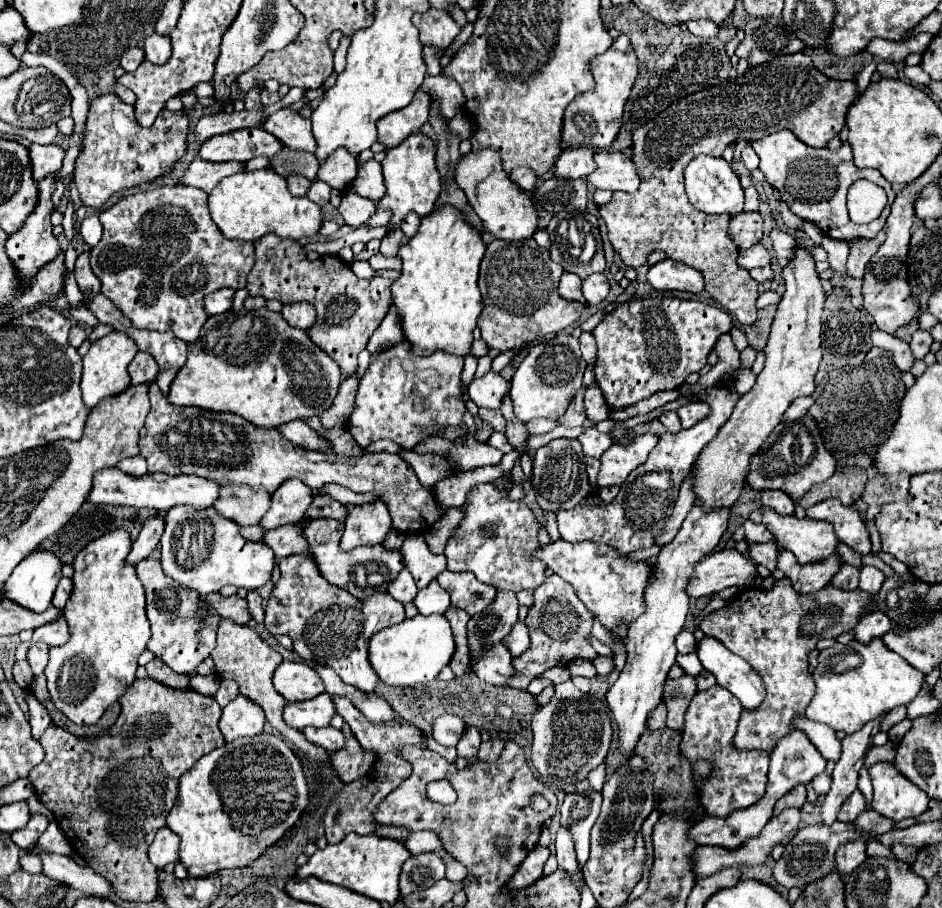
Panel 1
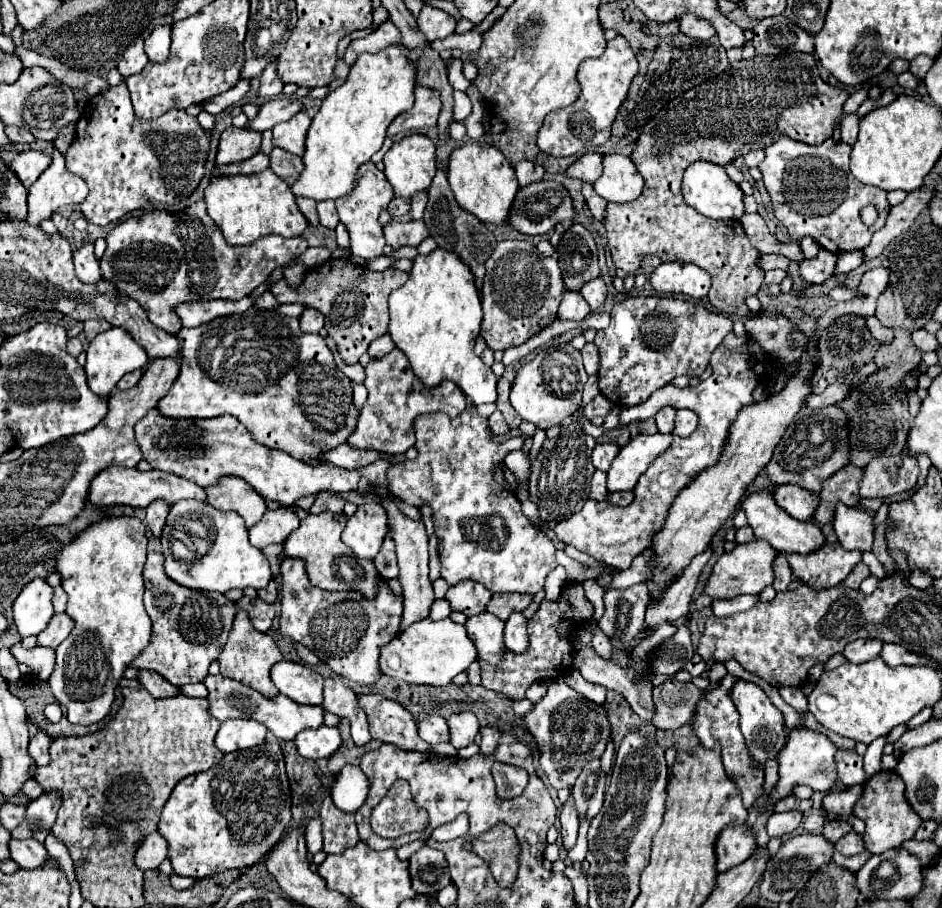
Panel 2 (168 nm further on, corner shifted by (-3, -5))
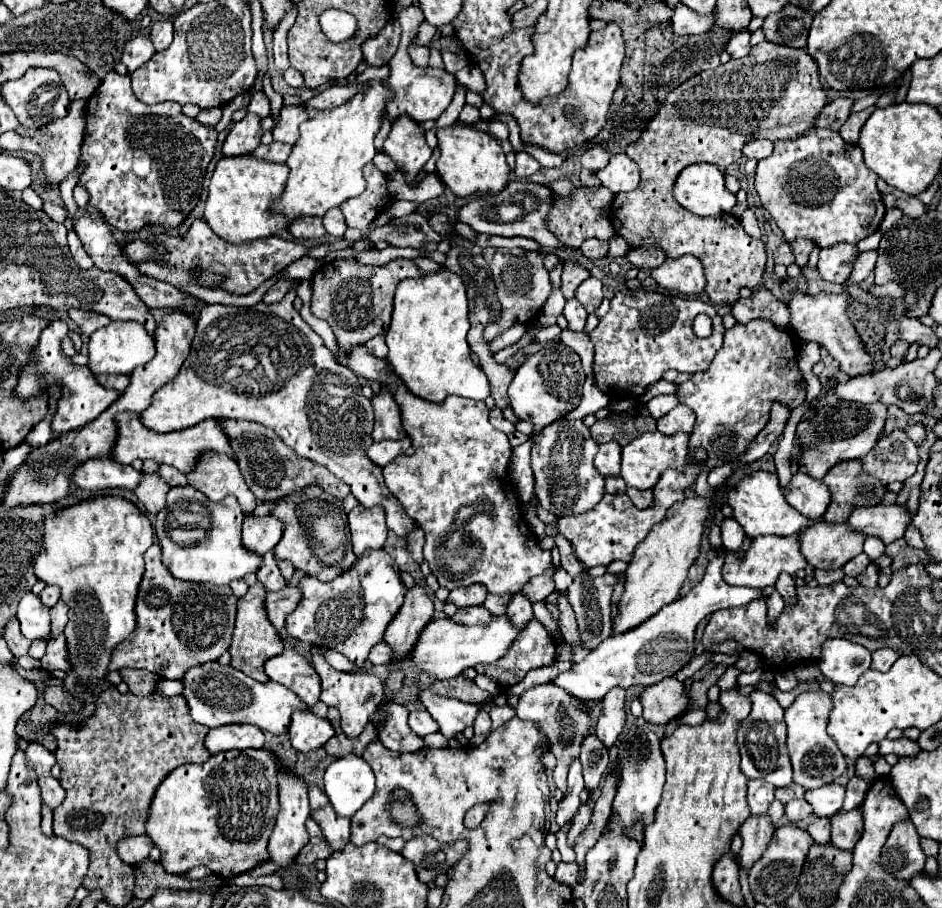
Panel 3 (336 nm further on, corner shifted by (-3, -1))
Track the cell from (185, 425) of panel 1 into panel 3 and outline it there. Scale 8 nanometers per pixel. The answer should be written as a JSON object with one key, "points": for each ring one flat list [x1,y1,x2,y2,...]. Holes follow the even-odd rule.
{"points":[[119,413,117,417,117,427,119,427,119,443,115,445,115,461,119,463,131,463,135,459,153,459,157,463,167,463,177,467,183,473,191,473,201,455,207,451,217,451,217,453,227,453,231,459,235,459,235,451,231,449,231,441,227,433,223,431,223,419,207,419,201,421,199,425,193,425,191,429,179,429,171,433,155,433,147,429,141,421,139,413]]}

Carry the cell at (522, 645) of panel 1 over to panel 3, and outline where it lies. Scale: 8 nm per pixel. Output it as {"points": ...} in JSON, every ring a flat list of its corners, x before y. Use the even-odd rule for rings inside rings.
{"points":[[521,593,513,595,509,607,507,607,507,617,511,619,511,623,517,629,523,629,531,619,533,619,533,609,531,609,531,601,525,599]]}

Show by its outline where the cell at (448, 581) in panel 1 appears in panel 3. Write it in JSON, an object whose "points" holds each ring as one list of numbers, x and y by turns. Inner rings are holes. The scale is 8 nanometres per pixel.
{"points":[[481,583,469,585,469,587,459,587,449,593,447,603,453,603,457,607,471,607,471,605,483,605,487,597,487,587]]}

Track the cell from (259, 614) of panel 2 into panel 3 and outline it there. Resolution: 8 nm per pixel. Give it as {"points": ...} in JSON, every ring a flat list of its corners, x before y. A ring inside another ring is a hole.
{"points":[[285,587,277,593,267,591,265,597,265,611,267,611,267,619,271,621,271,625,281,631,285,625,285,617,297,607,301,599,301,593,297,587]]}

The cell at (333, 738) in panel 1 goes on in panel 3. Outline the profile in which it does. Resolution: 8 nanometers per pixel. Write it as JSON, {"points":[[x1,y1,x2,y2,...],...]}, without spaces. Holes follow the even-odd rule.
{"points":[[293,713,289,735,293,749,309,753,321,749,335,735,335,731,327,719,313,713]]}

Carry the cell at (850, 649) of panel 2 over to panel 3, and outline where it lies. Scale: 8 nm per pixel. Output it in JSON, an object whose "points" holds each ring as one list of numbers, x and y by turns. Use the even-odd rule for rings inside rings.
{"points":[[831,639,823,645,819,669,825,679,843,685,855,685,859,675,871,667,871,651,847,639]]}

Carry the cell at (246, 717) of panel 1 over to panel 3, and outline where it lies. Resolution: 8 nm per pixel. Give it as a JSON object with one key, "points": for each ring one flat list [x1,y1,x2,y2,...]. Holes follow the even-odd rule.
{"points":[[223,725,209,729,205,737,205,747,215,755,229,749,249,749,263,747,263,731,255,725]]}

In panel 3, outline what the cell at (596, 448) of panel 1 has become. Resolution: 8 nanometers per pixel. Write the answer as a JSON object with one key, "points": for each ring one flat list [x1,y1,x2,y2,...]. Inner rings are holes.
{"points":[[615,441,599,445,599,453,595,457,595,467,601,475,619,475,619,463,621,463,621,445]]}

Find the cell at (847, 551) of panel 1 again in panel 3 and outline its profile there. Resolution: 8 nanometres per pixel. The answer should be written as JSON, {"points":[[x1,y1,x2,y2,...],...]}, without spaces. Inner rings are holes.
{"points":[[821,405,813,409,809,419,801,419,797,425,797,445,805,449,797,453,791,463,797,469,805,469,805,473,813,479,823,479,825,473,847,459,863,459,877,443,877,437,885,425,887,407,885,405]]}

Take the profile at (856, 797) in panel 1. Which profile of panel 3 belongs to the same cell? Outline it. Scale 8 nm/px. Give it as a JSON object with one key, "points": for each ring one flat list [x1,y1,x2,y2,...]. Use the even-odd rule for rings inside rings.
{"points":[[837,783,823,785,819,789,811,789,805,793,805,801,811,803,811,807,819,817,833,817,841,809,843,799,845,799,845,787]]}

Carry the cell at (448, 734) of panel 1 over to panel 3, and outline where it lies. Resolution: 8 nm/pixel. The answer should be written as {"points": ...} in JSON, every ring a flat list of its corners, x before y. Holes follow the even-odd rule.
{"points":[[419,709,419,711,409,713,409,727,411,727,419,737,425,737,425,735,429,735,429,733,439,731,437,721,433,721,433,717,431,717,425,709]]}

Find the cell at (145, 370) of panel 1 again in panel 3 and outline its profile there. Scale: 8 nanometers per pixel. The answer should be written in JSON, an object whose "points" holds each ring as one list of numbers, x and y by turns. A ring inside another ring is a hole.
{"points":[[111,375,111,377,97,377,97,381,101,381,103,387,107,389,115,389,119,393,123,393,129,385,129,375]]}

